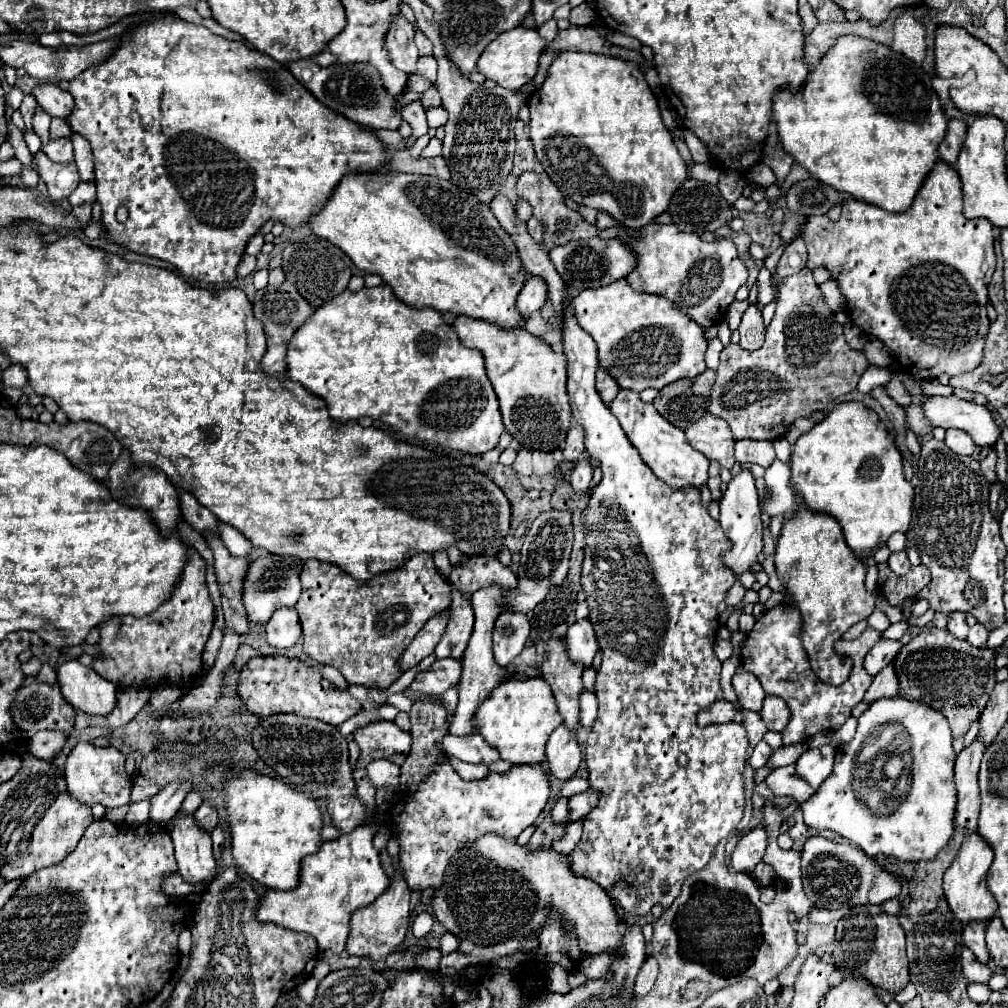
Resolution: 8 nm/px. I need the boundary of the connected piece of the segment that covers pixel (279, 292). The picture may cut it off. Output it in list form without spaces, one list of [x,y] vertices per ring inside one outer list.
[[[285,281],[283,285],[279,287],[273,287],[273,285],[267,285],[265,289],[257,291],[255,295],[255,301],[253,301],[253,311],[255,311],[255,317],[263,321],[265,325],[265,333],[267,335],[273,335],[273,343],[267,345],[267,353],[261,361],[261,367],[265,373],[269,375],[283,375],[287,371],[287,361],[285,361],[285,353],[287,353],[287,345],[291,341],[291,337],[295,335],[295,331],[315,313],[315,307],[311,307],[299,293],[297,289]]]

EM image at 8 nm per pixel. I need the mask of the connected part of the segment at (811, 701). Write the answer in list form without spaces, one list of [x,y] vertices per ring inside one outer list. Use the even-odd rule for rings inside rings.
[[[781,603],[769,609],[761,619],[757,619],[755,627],[747,633],[745,643],[741,647],[741,659],[743,659],[745,671],[753,673],[761,681],[761,687],[767,695],[781,697],[791,709],[791,721],[787,729],[783,731],[783,745],[801,743],[821,731],[837,731],[851,717],[851,709],[863,699],[865,691],[869,689],[873,681],[873,677],[865,673],[863,659],[869,653],[869,649],[881,639],[881,633],[867,627],[857,639],[853,641],[839,639],[835,643],[837,653],[849,655],[853,659],[851,677],[843,685],[835,687],[835,685],[825,685],[813,673],[799,637],[801,627],[803,623],[801,623],[801,613],[797,611],[797,607]]]

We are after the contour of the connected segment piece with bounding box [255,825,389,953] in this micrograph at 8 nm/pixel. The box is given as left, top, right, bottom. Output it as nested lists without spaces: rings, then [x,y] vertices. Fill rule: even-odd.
[[[365,825],[365,829],[355,829],[353,833],[341,835],[335,841],[325,841],[317,853],[307,855],[303,859],[301,865],[301,883],[297,889],[291,891],[267,891],[267,895],[261,899],[261,905],[257,909],[257,919],[259,921],[271,921],[279,927],[291,929],[291,931],[299,931],[299,933],[309,933],[317,939],[319,949],[331,949],[335,953],[345,951],[345,943],[349,937],[349,921],[351,915],[361,909],[371,905],[385,889],[389,887],[389,877],[383,869],[379,851],[373,847],[373,829],[369,829],[369,825]]]

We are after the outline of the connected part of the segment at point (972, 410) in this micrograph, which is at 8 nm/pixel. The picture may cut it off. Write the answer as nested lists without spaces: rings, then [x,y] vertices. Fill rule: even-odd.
[[[927,397],[923,405],[925,417],[935,427],[955,427],[967,431],[979,449],[993,449],[1003,433],[991,415],[991,411],[983,405],[951,397]]]

